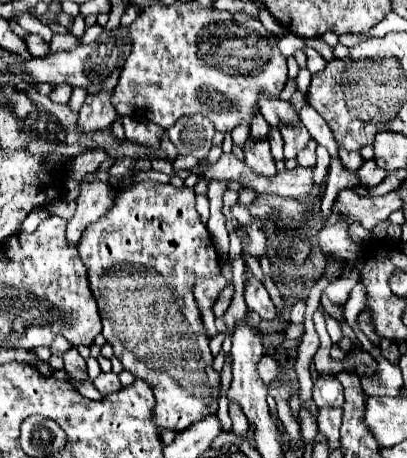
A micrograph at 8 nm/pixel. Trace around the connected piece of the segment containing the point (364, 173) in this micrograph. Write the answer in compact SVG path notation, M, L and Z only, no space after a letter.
M372 159L370 161L366 161L360 169L358 169L358 175L360 175L360 179L366 183L366 187L376 187L376 185L380 185L384 179L386 179L386 171L382 171Z

